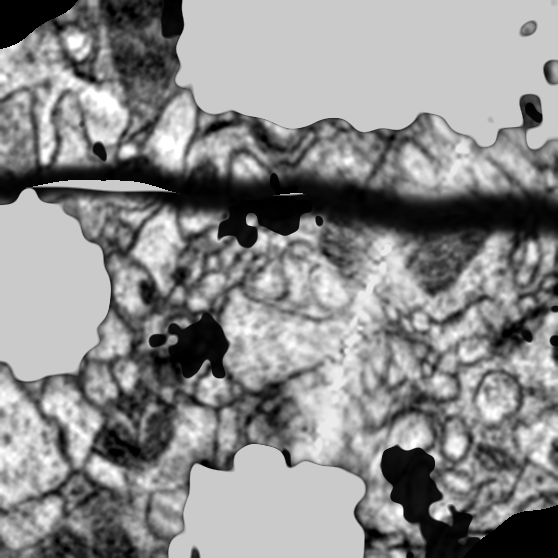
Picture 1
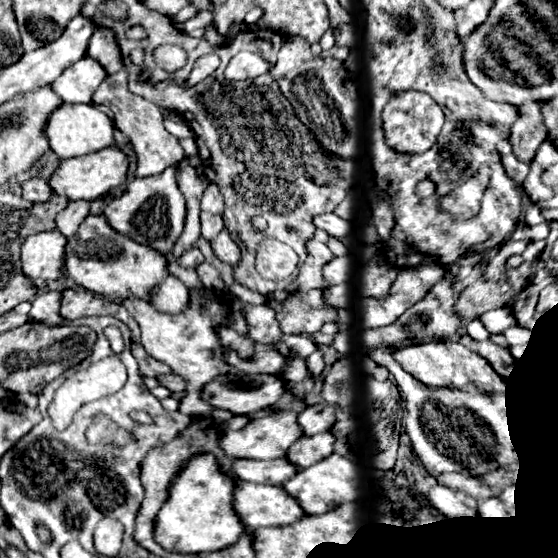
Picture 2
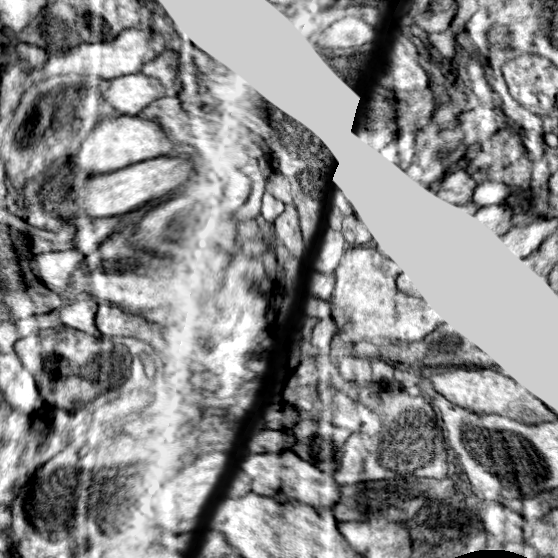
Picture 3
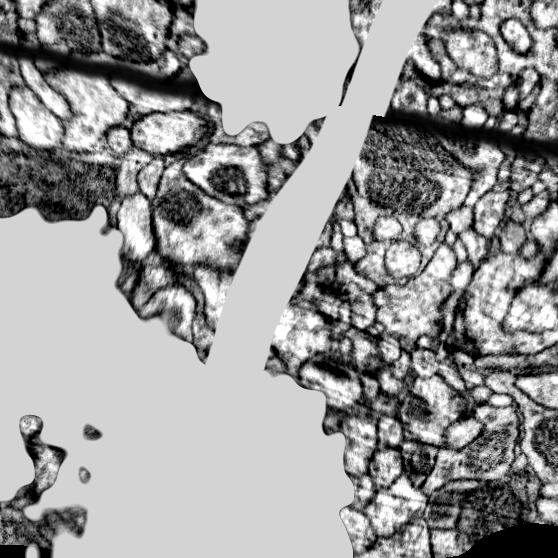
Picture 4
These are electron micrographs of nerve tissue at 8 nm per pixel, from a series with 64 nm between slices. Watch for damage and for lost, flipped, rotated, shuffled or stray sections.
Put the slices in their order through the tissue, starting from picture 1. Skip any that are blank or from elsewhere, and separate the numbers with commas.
1, 4, 2, 3

